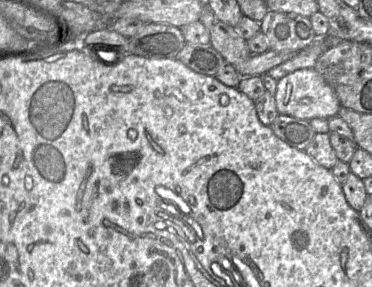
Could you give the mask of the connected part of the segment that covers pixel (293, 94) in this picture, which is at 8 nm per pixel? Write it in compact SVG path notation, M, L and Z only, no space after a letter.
M315 68L298 69L277 82L274 94L279 114L299 119L338 116L340 101Z

